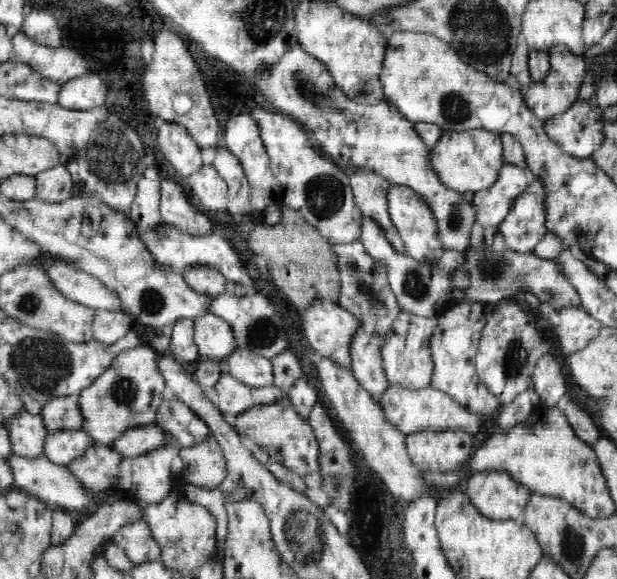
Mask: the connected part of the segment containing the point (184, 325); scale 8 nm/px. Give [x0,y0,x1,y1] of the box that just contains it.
[169,318,201,363]

